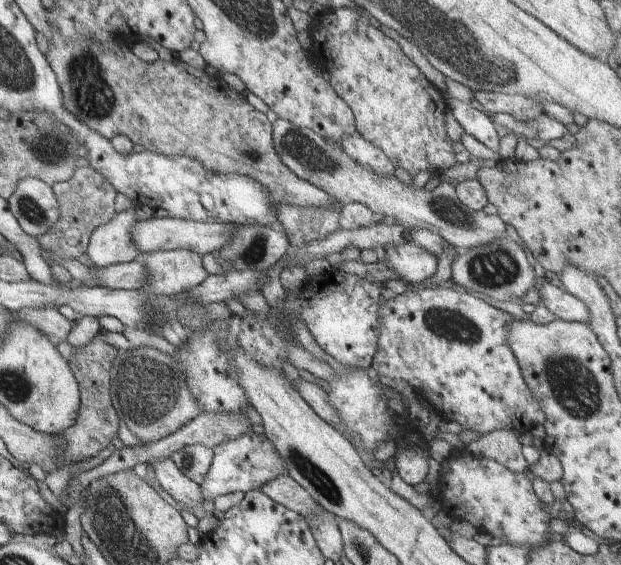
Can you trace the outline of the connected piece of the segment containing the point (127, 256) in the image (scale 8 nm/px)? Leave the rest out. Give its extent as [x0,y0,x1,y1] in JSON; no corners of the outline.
[86,206,139,268]

